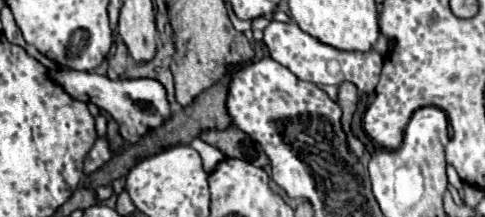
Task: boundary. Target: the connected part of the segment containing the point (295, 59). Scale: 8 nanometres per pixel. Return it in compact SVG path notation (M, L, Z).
M272 21L264 29L264 43L268 47L268 53L274 61L288 67L296 77L316 83L316 85L340 85L344 81L352 81L362 93L372 93L382 71L384 57L382 53L370 49L370 51L340 51L332 45L320 43L316 37L304 33L294 21L290 23L278 23Z

